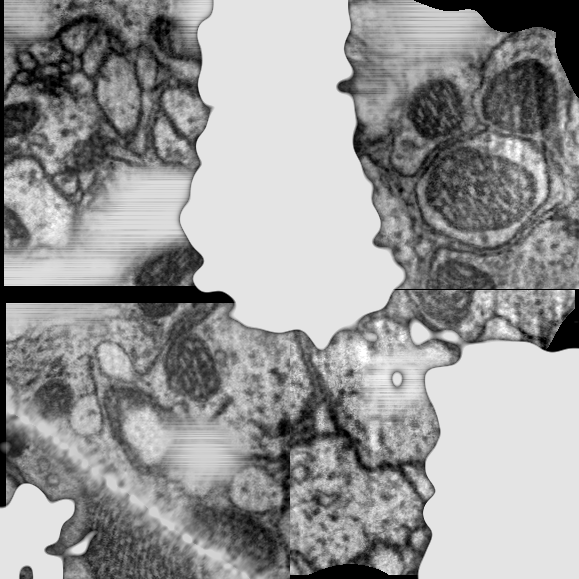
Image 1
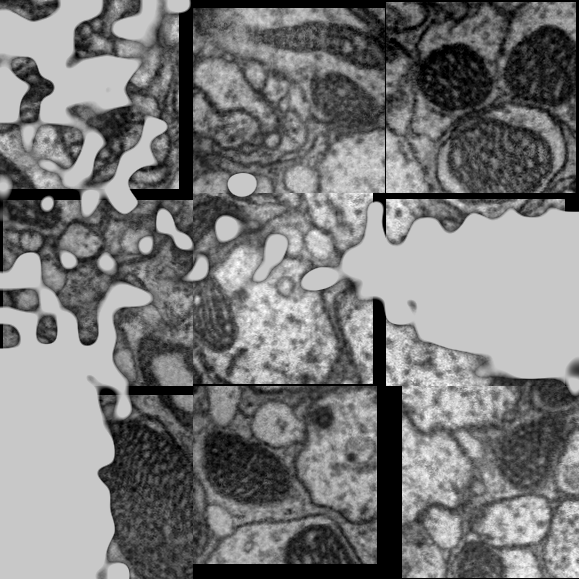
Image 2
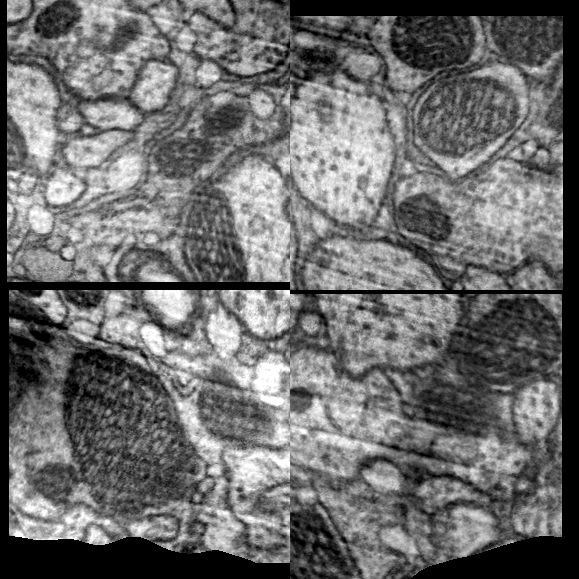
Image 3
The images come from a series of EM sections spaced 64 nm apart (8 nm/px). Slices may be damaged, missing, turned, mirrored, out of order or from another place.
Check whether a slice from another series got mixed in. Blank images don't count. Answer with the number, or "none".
none

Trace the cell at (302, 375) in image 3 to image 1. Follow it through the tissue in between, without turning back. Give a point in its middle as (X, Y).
(371, 506)

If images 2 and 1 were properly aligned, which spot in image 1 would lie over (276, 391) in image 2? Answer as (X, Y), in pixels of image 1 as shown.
(251, 451)

